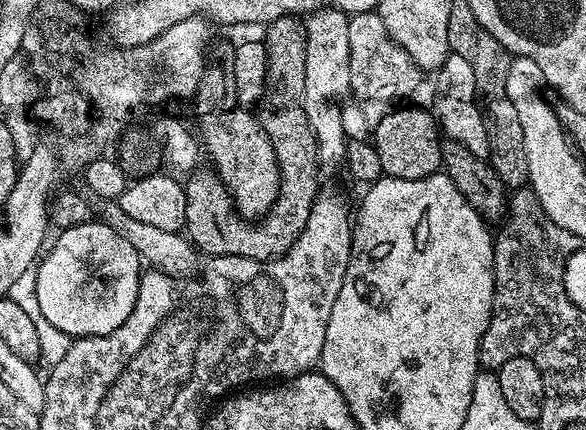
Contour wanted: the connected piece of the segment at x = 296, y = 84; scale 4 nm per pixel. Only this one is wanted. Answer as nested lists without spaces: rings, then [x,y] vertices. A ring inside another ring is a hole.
[[[286,17],[268,24],[266,31],[269,32],[263,36],[263,42],[267,53],[267,81],[261,102],[255,108],[255,114],[271,141],[271,149],[275,149],[277,154],[279,173],[281,174],[279,193],[275,197],[272,209],[260,221],[250,221],[237,214],[229,190],[222,183],[221,176],[217,174],[216,170],[197,171],[190,177],[189,183],[187,179],[184,189],[189,201],[185,210],[184,230],[190,240],[196,241],[201,247],[205,246],[209,257],[234,255],[235,257],[247,257],[262,261],[277,259],[283,253],[287,253],[287,249],[291,249],[291,245],[295,245],[295,241],[299,241],[299,233],[303,233],[319,194],[319,186],[317,187],[317,167],[319,168],[317,138],[305,112],[305,86],[307,85],[305,25],[300,18]]]

